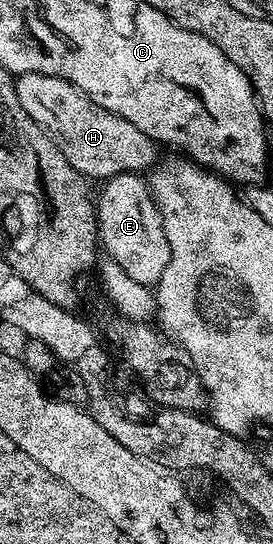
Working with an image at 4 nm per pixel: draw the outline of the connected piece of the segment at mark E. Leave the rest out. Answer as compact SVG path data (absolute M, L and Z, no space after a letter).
M114 174L102 183L103 191L97 194L99 240L106 257L117 260L117 264L129 272L131 279L137 280L137 284L154 287L161 280L161 272L165 272L171 253L169 240L165 240L165 228L161 224L161 212L153 200L150 185L141 179L139 174Z

